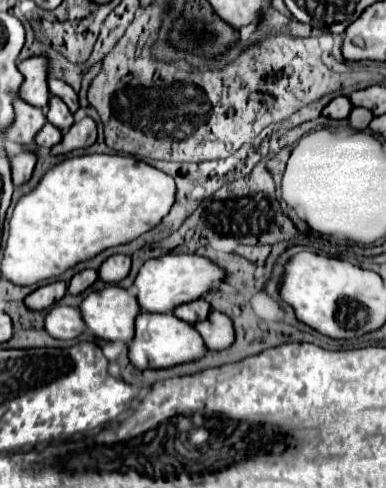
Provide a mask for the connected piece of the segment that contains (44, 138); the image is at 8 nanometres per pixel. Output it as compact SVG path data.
M49 122L39 130L39 136L35 136L35 142L37 142L37 146L41 146L41 148L51 148L51 146L55 146L59 140L61 140L61 132L59 132L53 124L49 124Z

